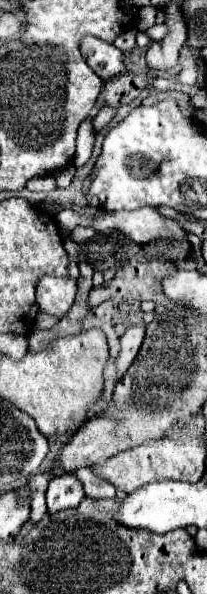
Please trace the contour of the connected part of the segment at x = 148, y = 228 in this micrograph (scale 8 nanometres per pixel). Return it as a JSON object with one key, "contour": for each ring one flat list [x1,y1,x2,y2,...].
{"contour":[[150,206,140,208,140,210,134,210,134,212,104,212,102,218,96,218,96,216,90,216,90,214,76,214,72,210,60,210,56,214,56,220,58,220,60,228,68,228,68,230,76,228,78,224,90,226,96,232,112,232,112,230,118,230,118,232,122,232,124,236,128,236,130,240,134,240,138,244,148,244,152,240,166,240,166,238,174,238,174,240,186,238,186,230,176,220,164,218,162,214,158,214,156,208,150,208]]}

